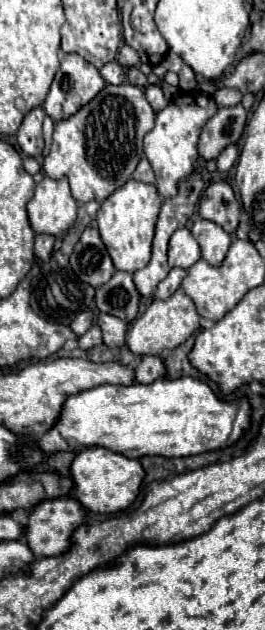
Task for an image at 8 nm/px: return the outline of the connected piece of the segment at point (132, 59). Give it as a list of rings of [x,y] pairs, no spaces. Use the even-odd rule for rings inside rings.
[[[123,44],[121,50],[119,50],[119,56],[117,56],[117,62],[121,66],[125,66],[125,68],[131,68],[131,66],[137,66],[139,64],[139,56],[137,56],[137,52],[131,46]]]

